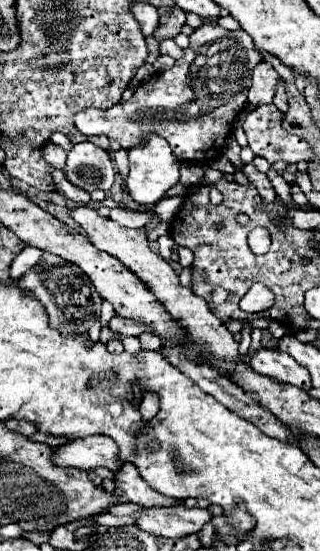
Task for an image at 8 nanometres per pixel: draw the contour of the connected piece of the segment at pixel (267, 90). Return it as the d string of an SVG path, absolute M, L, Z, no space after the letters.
M259 62L253 68L251 76L251 88L249 88L249 102L253 104L269 104L275 94L275 82L277 82L277 72L273 70L271 64Z

